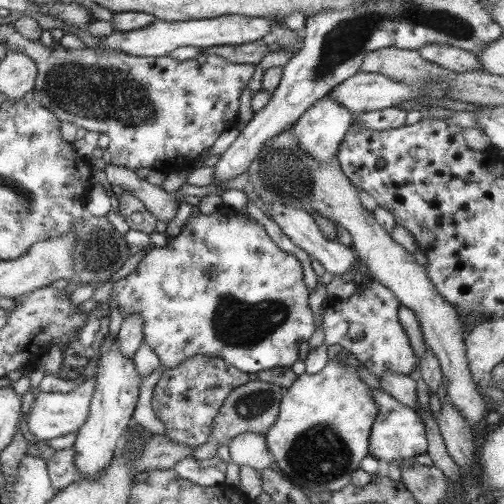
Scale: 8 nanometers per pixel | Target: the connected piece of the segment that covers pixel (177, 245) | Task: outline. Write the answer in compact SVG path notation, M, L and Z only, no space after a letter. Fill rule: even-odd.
M220 206L215 212L205 215L195 210L184 222L177 236L171 237L163 248L151 246L145 252L136 268L127 276L117 280L111 286L111 296L107 299L108 306L117 308L120 315L139 314L142 324L142 343L153 350L163 370L173 369L187 358L196 355L219 358L222 362L232 368L249 375L255 375L260 371L269 370L275 367L289 367L298 360L299 344L306 343L314 331L313 314L307 306L309 292L303 283L303 274L299 261L291 254L282 251L277 247L265 233L263 226L251 218L247 212L237 212L226 206Z

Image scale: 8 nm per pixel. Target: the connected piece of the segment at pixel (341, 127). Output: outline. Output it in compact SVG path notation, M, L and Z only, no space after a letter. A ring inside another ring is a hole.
M323 96L299 115L290 132L297 140L297 146L309 158L319 160L319 162L327 162L329 158L333 158L337 154L337 146L339 146L339 142L343 140L347 130L350 128L353 115L339 102L331 100L329 96Z

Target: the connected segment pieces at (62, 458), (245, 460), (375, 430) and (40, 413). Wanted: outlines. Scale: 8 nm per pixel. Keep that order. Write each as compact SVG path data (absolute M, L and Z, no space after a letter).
M73 448L54 451L49 459L46 462L46 472L55 492L80 480L74 466Z
M245 432L233 437L228 446L230 462L261 471L273 462L272 454L265 444L264 434Z
M369 389L368 394L372 396L372 400L378 407L376 420L372 422L368 436L367 450L369 455L377 460L381 459L386 463L391 463L392 460L413 459L413 456L425 453L427 439L423 422L414 410L390 398L381 390Z
M82 380L76 388L69 393L59 392L38 392L35 395L34 402L30 405L27 414L27 428L36 440L47 441L51 438L57 438L71 432L77 432L79 427L87 419L89 404L95 389L96 380Z

